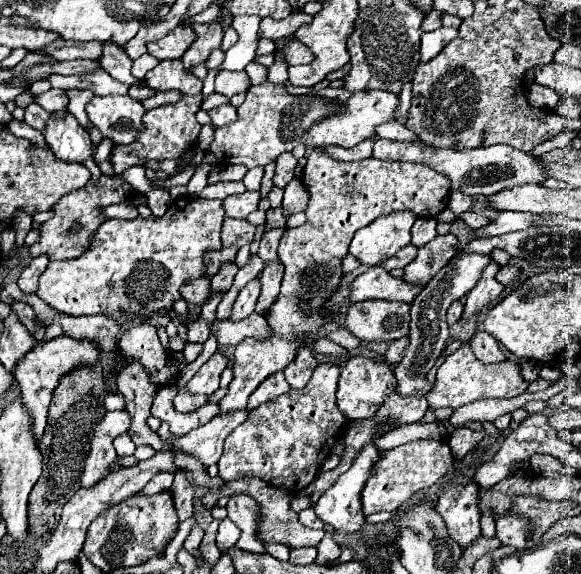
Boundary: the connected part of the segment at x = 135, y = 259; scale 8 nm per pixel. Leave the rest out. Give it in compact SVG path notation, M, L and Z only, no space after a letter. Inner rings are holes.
M177 198L163 218L135 218L135 220L107 220L99 226L91 248L77 260L51 262L45 272L47 276L39 278L37 295L51 308L69 314L107 314L107 316L147 316L157 310L167 310L171 304L181 298L179 288L187 280L201 278L205 272L203 254L207 248L221 248L221 224L225 210L219 200L201 200L201 198Z

